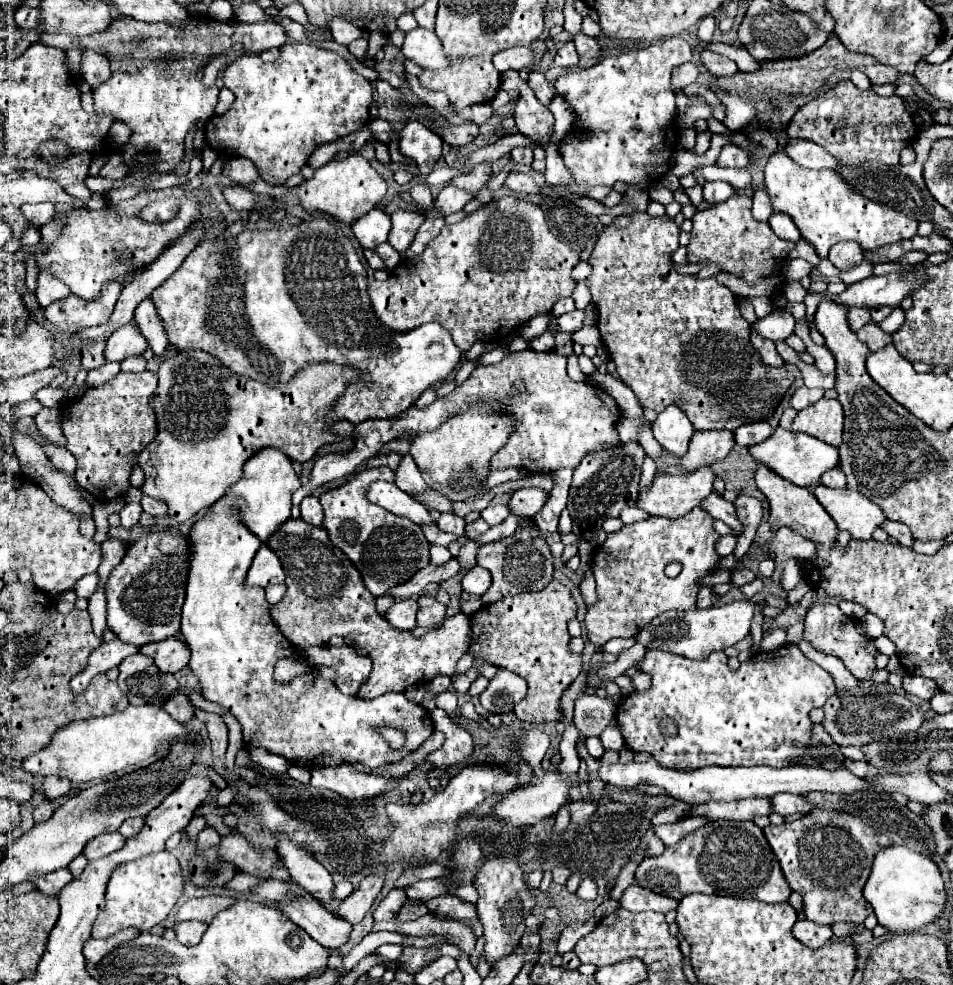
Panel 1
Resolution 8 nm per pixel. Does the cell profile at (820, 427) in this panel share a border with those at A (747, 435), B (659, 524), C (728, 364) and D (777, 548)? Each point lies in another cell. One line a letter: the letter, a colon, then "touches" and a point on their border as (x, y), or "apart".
A: apart
B: apart
C: apart
D: apart

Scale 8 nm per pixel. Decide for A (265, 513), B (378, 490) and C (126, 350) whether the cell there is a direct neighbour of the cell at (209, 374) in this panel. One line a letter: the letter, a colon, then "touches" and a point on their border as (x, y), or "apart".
A: touches (255, 453)
B: apart
C: apart

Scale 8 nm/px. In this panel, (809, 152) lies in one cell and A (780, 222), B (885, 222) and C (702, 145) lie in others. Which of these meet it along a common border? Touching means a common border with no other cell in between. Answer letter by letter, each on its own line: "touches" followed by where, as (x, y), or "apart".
A: apart
B: touches (806, 167)
C: apart

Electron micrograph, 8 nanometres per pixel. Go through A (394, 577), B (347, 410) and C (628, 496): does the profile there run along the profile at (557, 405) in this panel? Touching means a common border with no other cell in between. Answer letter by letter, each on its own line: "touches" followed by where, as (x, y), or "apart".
A: touches (354, 472)
B: touches (385, 418)
C: touches (596, 451)

